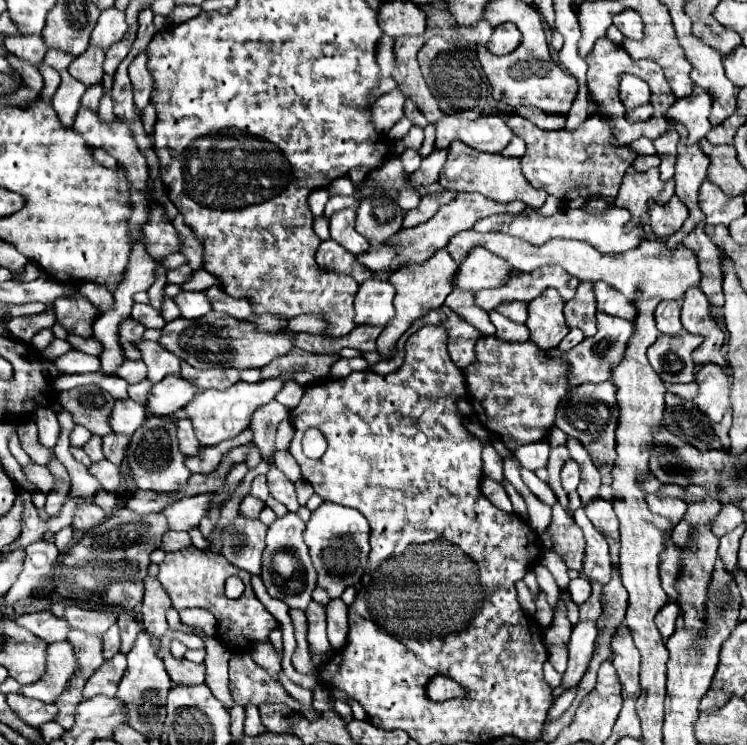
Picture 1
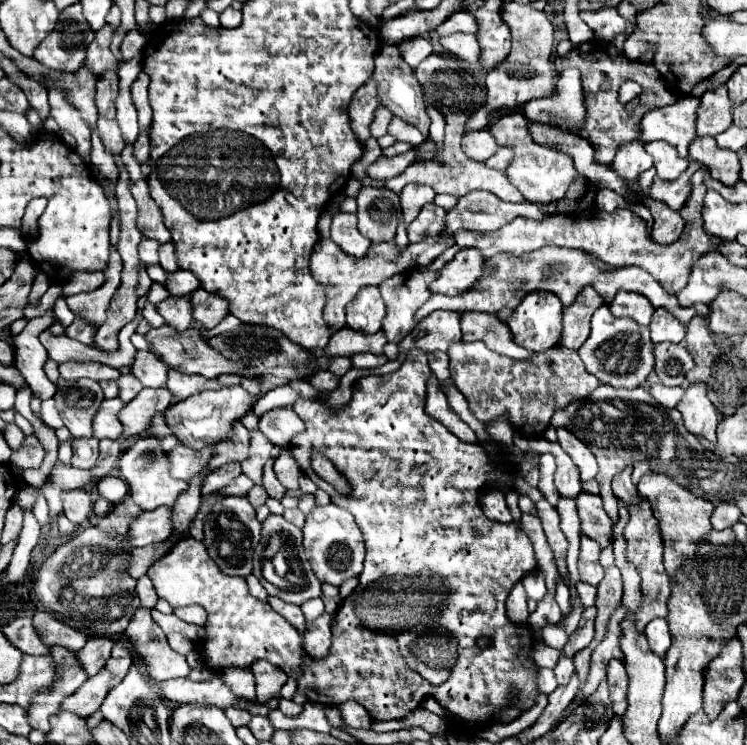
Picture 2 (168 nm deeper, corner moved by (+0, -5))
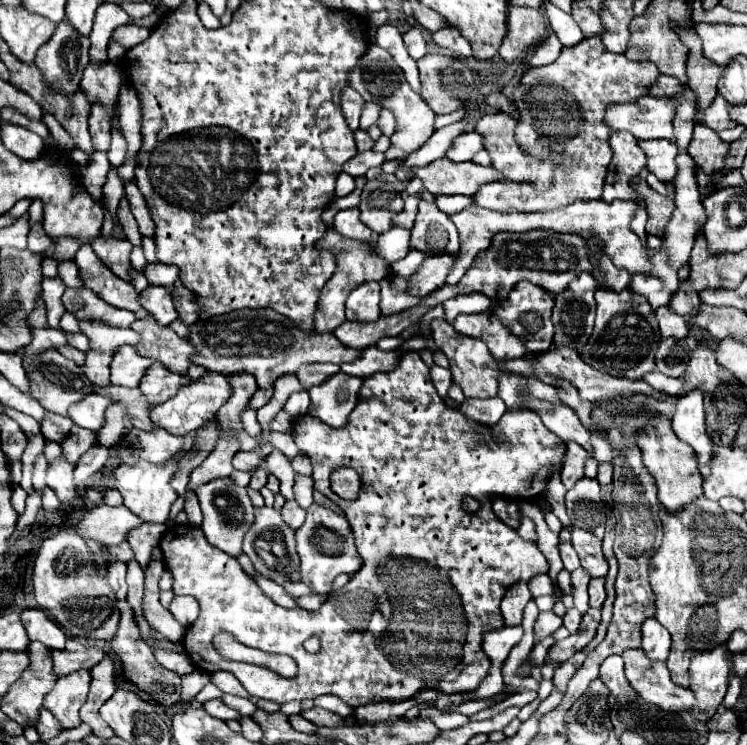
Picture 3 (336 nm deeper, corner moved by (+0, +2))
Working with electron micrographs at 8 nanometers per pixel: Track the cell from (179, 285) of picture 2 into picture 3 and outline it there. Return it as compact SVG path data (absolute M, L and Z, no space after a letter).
M149 263L141 271L151 285L163 285L163 287L173 287L173 283L179 279L179 269L175 265L165 265L165 263Z

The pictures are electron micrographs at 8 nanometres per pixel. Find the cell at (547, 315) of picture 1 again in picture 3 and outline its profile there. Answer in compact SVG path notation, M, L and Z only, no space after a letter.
M519 281L515 289L509 293L509 297L503 299L493 313L503 325L511 329L513 335L517 335L525 343L527 351L545 353L553 345L551 309L553 309L553 297L549 297L549 293L545 293L543 289L537 289L537 285L529 285L529 281Z

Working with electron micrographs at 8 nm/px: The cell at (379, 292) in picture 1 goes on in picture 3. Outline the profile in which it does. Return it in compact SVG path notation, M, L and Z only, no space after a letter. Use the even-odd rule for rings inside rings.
M377 281L361 283L347 297L347 319L351 319L351 321L377 321L379 317L381 317L379 283ZM357 317L373 317L373 319L357 319Z

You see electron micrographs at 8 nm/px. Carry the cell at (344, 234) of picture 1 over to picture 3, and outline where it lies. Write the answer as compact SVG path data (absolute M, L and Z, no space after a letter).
M351 207L345 211L339 211L335 215L335 231L341 233L343 237L357 239L363 243L369 243L373 237L373 231L361 223L359 219L359 207Z

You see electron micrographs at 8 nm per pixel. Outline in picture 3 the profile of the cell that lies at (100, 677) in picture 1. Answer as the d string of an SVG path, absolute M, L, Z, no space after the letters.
M77 671L59 677L53 689L45 695L43 707L53 713L61 729L73 729L81 723L79 709L87 699L89 685L91 685L89 671Z

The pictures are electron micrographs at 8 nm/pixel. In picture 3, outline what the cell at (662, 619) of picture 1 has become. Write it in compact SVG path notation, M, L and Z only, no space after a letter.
M649 619L643 625L643 651L651 661L665 661L671 649L669 631L657 621Z

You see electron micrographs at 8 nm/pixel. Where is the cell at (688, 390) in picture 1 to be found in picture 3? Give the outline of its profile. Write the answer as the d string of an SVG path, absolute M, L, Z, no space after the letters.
M651 371L651 373L647 373L643 379L645 379L651 387L655 387L655 389L667 393L667 395L677 395L679 389L681 389L681 385L683 385L681 379L667 377L667 375L659 373L659 371Z

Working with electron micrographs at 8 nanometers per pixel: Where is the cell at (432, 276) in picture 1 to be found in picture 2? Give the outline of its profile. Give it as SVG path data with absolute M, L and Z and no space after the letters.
M403 272L385 280L381 296L387 306L387 316L383 320L383 332L389 342L399 344L415 328L415 312L431 298L429 284L439 272Z

